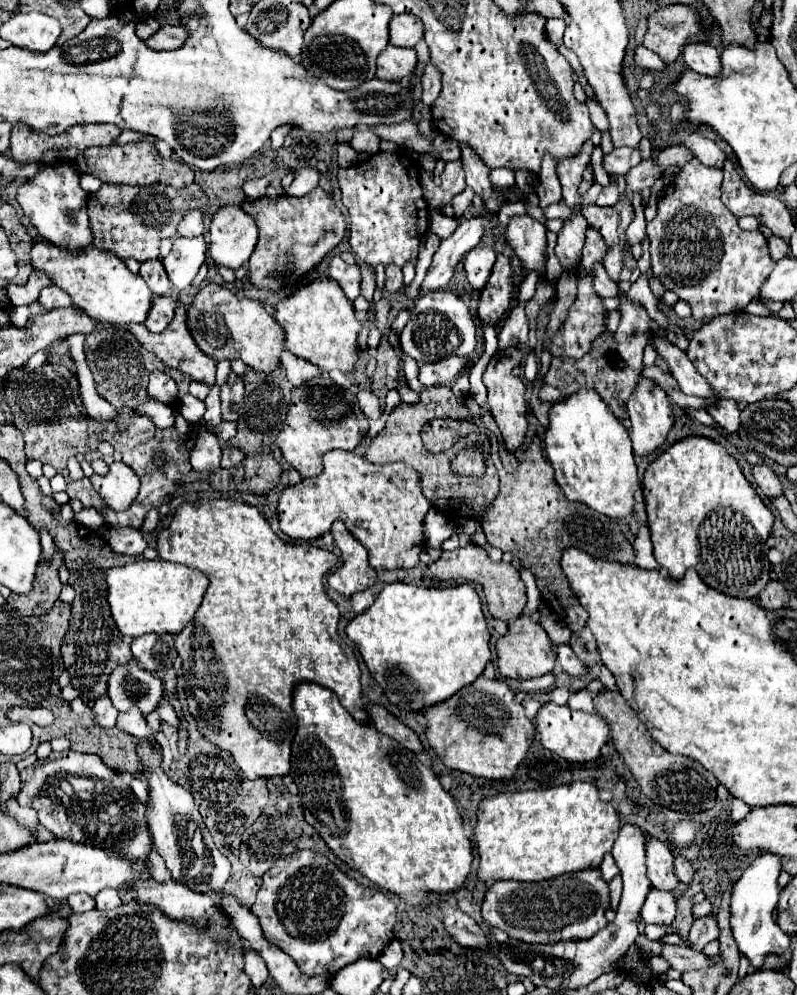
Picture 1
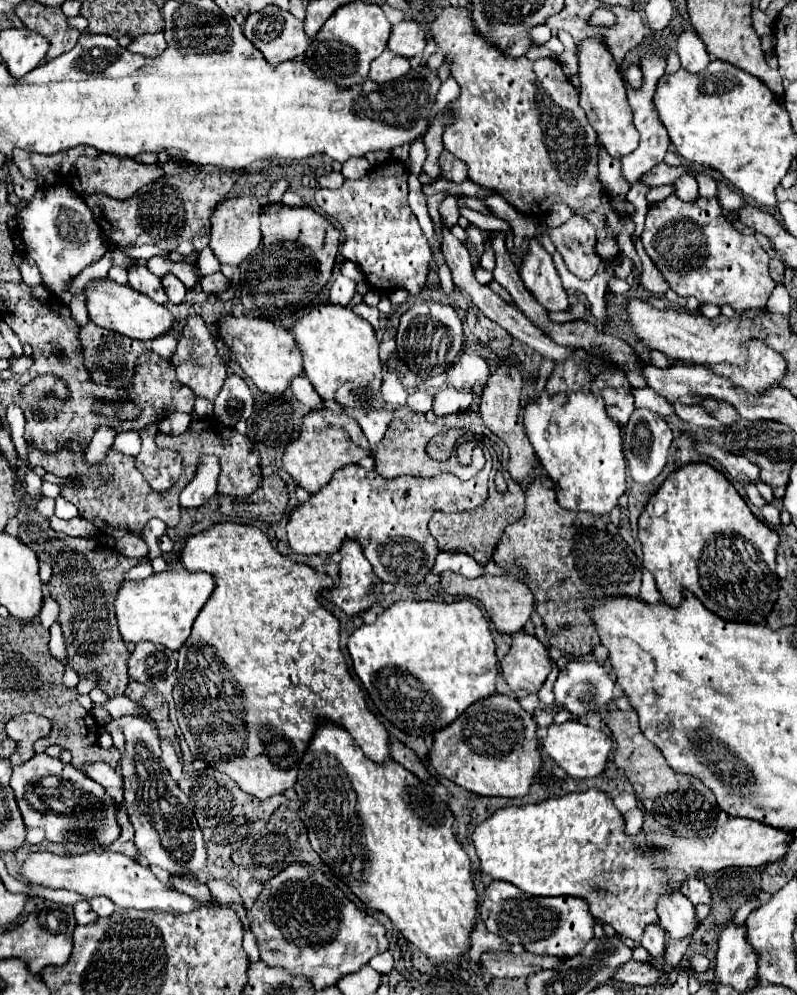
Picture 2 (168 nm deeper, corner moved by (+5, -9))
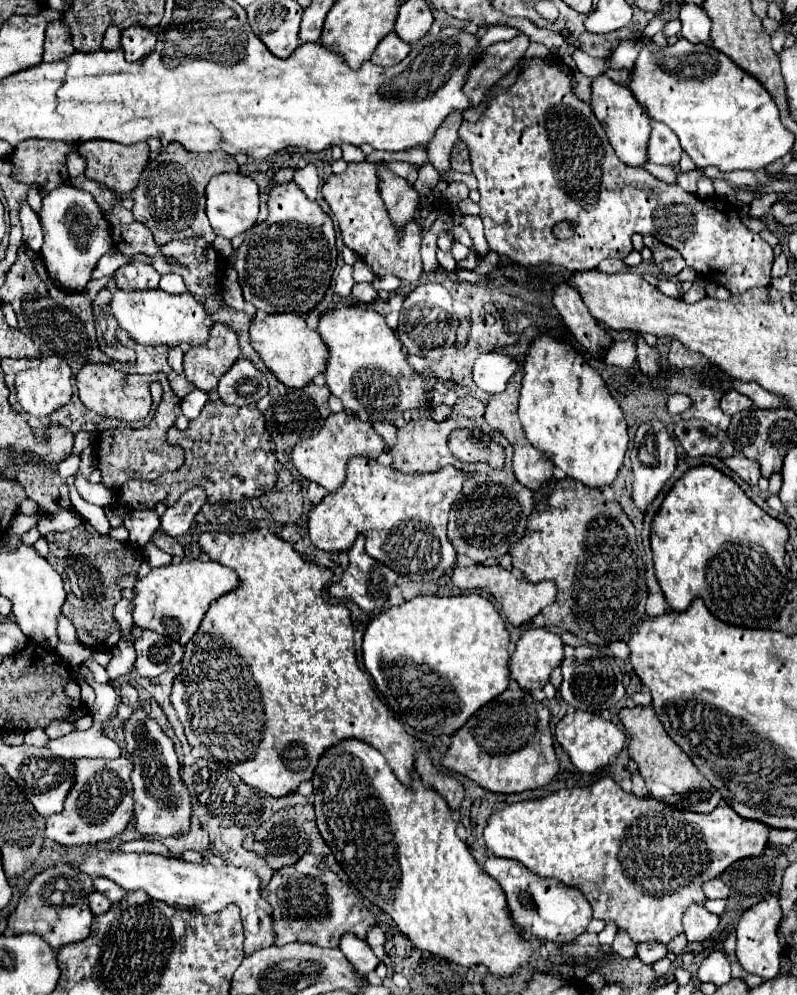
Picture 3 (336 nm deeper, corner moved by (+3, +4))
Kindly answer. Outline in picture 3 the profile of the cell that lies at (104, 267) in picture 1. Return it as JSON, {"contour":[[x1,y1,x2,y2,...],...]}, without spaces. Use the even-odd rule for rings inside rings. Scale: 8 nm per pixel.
{"contour":[[116,288,110,302,110,310,118,320,120,328,124,328,138,344,180,346,182,342,186,342,188,346,202,346,210,338,212,320,204,310,204,304,188,292,172,296,164,294,164,290,160,288,144,292,124,292]]}

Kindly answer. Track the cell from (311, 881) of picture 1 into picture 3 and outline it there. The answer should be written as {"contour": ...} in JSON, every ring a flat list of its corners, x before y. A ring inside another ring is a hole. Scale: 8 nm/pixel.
{"contour":[[312,854,300,858,294,866,278,870,262,894,274,906,276,946,308,942,320,948,336,948,344,932,354,932,358,938,366,938,368,928,374,926,372,912,364,908,350,886]]}

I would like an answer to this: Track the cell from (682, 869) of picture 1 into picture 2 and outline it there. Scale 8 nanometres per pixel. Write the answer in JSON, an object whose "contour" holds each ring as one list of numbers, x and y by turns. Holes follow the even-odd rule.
{"contour":[[688,877,688,879,682,883,680,891,682,891,694,905,696,905,696,903,706,903,706,905,710,905,710,891,708,891,706,883,704,883,702,879,698,879,698,877]]}

